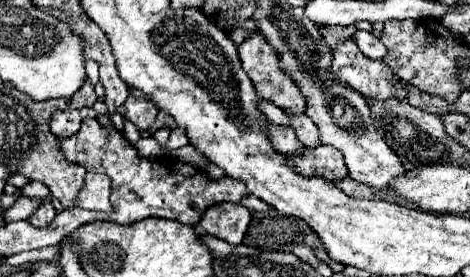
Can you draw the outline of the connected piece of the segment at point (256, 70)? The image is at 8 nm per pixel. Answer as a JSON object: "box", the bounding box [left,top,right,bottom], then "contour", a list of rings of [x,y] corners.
{"box":[238,32,306,116],"contour":[[[254,32],[250,38],[246,38],[240,46],[238,46],[238,56],[240,56],[240,62],[242,62],[242,68],[244,72],[248,74],[248,78],[254,82],[256,86],[256,92],[260,98],[276,104],[278,108],[286,110],[288,114],[292,116],[298,116],[298,114],[304,114],[306,112],[306,100],[302,96],[302,92],[298,90],[296,84],[292,84],[292,78],[288,72],[282,70],[280,66],[280,54],[274,46],[270,46],[262,34]]]}

